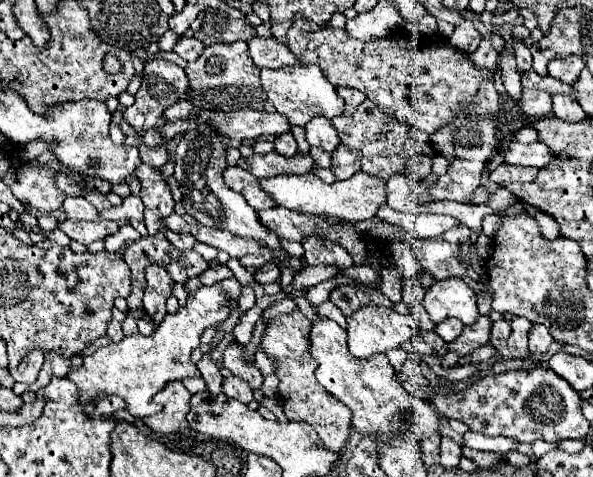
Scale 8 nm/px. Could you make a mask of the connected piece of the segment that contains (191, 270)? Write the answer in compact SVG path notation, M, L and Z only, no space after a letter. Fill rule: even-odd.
M158 232L156 236L146 236L146 238L134 242L134 244L124 252L122 258L126 260L126 264L128 264L130 270L132 270L132 292L130 292L130 296L126 298L128 310L140 310L140 308L142 308L142 294L144 294L144 288L146 288L146 278L144 278L146 266L150 266L150 264L162 264L162 266L170 272L172 280L178 282L178 284L182 284L182 286L188 282L188 278L200 276L204 270L210 268L210 264L208 264L198 252L194 252L194 250L182 252L182 250L174 248L174 246L166 240L164 232Z

